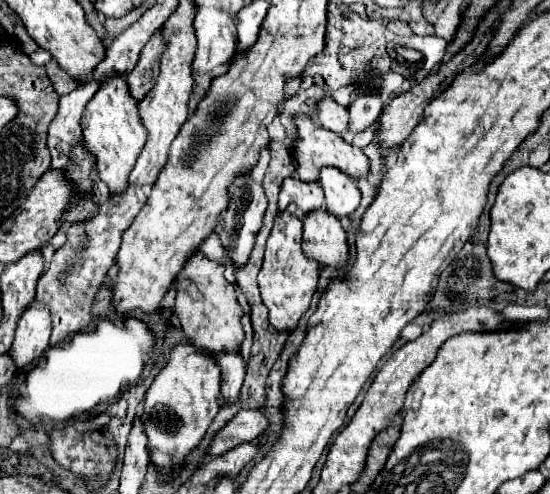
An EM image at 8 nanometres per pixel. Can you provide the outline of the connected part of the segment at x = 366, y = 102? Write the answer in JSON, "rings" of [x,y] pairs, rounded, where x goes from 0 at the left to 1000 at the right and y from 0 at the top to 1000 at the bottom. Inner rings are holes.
{"rings":[[[671,186],[671,190],[645,198],[645,206],[638,206],[638,215],[635,215],[638,267],[631,267],[631,271],[645,275],[645,271],[667,263],[693,231],[693,219],[696,219],[693,186]]]}

